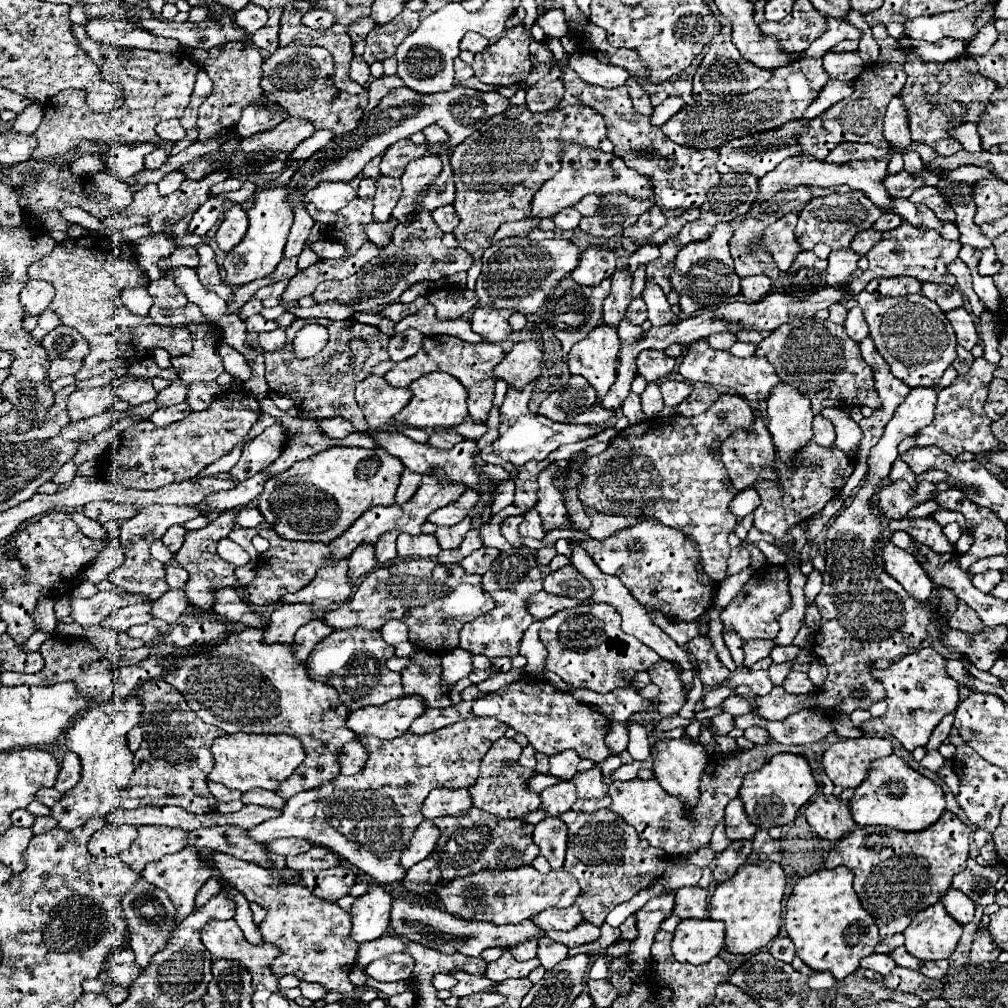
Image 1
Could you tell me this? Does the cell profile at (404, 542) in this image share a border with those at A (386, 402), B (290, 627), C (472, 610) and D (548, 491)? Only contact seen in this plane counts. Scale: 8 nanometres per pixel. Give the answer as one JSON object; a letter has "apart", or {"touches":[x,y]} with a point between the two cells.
{"A":"apart","B":"apart","C":{"touches":[417,558]},"D":"apart"}

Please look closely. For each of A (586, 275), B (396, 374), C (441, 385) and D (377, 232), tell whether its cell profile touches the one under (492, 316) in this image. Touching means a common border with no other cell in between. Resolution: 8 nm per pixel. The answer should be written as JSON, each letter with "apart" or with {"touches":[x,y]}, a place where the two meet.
{"A":"apart","B":{"touches":[491,342]},"C":"apart","D":"apart"}

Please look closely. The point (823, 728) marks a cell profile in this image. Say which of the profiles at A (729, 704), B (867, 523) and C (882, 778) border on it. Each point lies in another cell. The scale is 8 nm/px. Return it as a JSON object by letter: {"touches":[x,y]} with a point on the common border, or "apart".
{"A":{"touches":[743,714]},"B":{"touches":[790,713]},"C":"apart"}

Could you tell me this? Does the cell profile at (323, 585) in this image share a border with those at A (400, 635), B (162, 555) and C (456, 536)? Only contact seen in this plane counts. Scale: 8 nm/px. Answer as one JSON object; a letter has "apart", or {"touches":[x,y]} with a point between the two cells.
{"A":"apart","B":"apart","C":"apart"}

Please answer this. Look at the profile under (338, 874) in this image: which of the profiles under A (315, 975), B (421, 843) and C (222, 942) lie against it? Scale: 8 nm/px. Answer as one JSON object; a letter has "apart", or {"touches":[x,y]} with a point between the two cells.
{"A":{"touches":[314,894]},"B":"apart","C":"apart"}

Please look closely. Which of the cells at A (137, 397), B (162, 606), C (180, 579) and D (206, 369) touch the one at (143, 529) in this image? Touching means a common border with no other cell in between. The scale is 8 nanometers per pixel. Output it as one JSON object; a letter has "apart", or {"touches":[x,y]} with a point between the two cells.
{"A":"apart","B":{"touches":[161,596]},"C":{"touches":[165,577]},"D":"apart"}

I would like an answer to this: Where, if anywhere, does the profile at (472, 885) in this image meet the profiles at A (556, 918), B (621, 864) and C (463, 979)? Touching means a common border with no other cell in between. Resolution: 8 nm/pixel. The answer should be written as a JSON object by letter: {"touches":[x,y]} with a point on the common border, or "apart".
{"A":{"touches":[552,906]},"B":{"touches":[576,880]},"C":"apart"}

